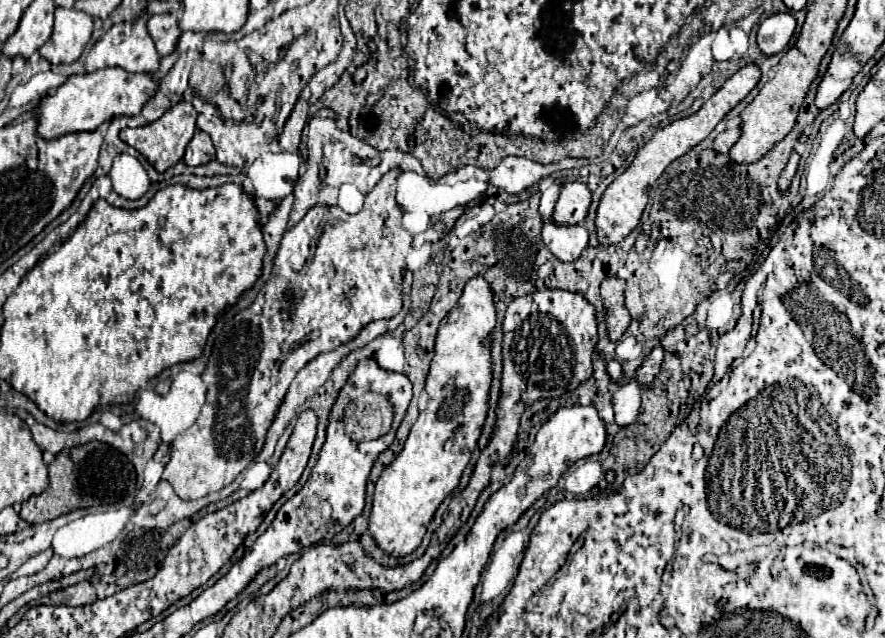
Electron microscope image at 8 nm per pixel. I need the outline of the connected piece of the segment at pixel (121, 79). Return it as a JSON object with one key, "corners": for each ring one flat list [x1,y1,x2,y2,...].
{"corners":[[121,67,99,69,97,73,71,75,53,97,45,97,39,105,39,133,45,139,57,139,65,133,95,131,113,117,135,117,145,103,157,93,159,81,151,73,129,73]]}

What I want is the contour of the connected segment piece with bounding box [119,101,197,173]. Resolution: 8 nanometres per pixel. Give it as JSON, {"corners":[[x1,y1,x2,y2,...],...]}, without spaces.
{"corners":[[183,101,183,103,177,103,173,109,169,109,157,121,145,125,145,127,124,129,119,136,127,145,135,147,159,173,163,173,183,159,185,147,193,139,193,133,195,133,195,119,197,119,197,111,193,109,191,103]]}

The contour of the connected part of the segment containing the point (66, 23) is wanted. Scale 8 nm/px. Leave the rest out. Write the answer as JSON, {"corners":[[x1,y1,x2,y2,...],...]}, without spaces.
{"corners":[[57,7,53,35,39,49,39,55,51,65,73,63,81,57,87,41,91,39,91,31,93,19,85,11]]}

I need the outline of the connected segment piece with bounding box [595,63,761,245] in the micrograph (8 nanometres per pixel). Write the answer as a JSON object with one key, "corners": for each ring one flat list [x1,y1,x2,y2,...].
{"corners":[[747,63,745,67,741,67,733,77,729,77,725,81,725,85,693,115,683,117,673,121,671,125,659,129,635,155,633,163,625,169,625,173,621,173,603,193,599,209,597,209,597,217,595,217,595,225,597,225,597,239,601,245,617,245,619,241,623,241,637,225,641,219,643,209,647,207,649,201,649,189,655,185,655,181,659,179,659,175,665,171,665,167,679,159,681,155,685,155,689,149,693,149,699,141,703,141,713,129,715,125,737,105,741,103,749,91,759,83,761,79,761,69,757,63]]}

